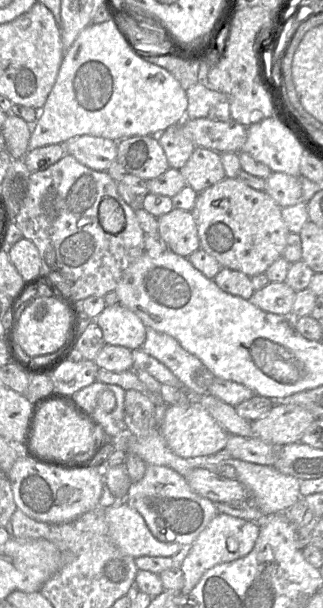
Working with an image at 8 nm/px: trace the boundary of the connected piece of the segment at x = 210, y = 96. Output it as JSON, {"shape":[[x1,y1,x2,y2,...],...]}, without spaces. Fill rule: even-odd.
{"shape":[[198,82,186,90,188,107,185,119,206,118,211,116,212,108,229,97,213,90,206,83]]}

